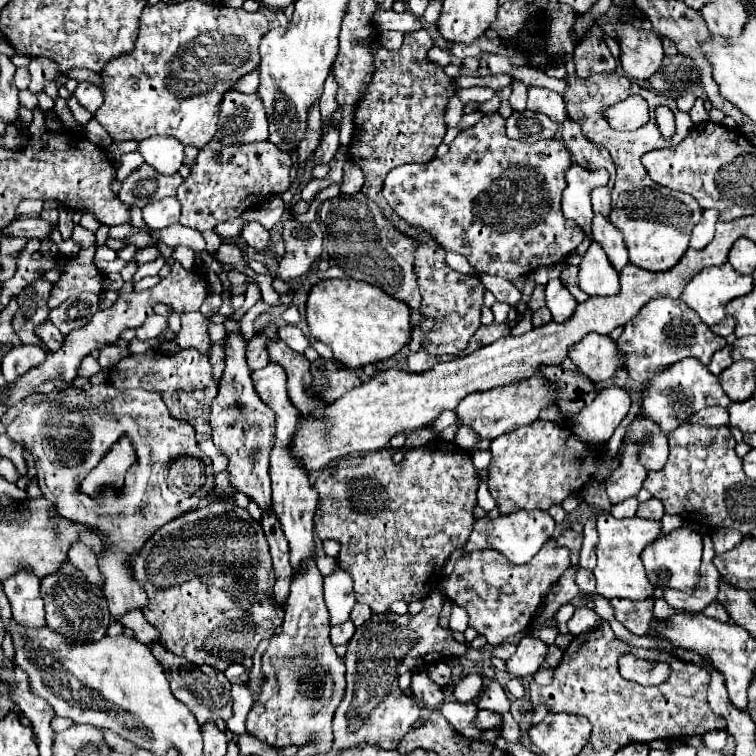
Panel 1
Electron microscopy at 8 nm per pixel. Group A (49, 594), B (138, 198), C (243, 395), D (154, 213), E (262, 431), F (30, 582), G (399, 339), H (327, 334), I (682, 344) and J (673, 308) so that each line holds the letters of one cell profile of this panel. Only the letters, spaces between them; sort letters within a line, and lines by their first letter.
A
B
C E
D
F
G H
I J

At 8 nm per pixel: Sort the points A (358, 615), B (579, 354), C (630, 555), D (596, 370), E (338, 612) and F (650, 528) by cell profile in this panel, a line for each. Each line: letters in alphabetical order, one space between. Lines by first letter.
A
B D
C F
E

